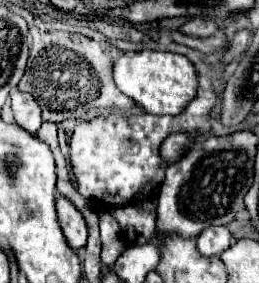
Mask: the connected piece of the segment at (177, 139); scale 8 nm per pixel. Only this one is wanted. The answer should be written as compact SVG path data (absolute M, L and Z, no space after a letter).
M171 134L171 136L163 142L163 148L161 148L163 160L175 162L175 160L181 156L181 150L183 150L185 142L187 142L187 136L183 136L183 134Z

